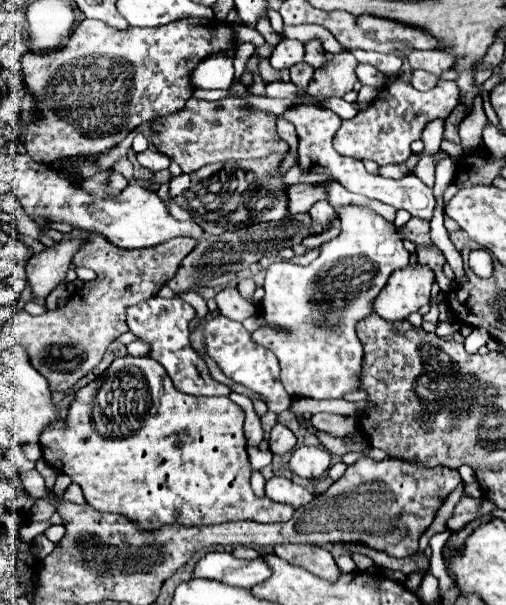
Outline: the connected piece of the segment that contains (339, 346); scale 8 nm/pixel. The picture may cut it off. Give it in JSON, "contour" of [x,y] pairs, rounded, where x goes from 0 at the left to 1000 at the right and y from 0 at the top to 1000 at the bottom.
{"contour":[[[688,340],[672,344],[668,354],[676,383],[660,397],[636,403],[636,417],[617,436],[589,440],[557,430],[534,436],[526,446],[526,486],[514,502],[526,539],[506,545],[498,562],[542,582],[557,608],[553,628],[577,658],[676,658],[680,651],[708,645],[719,608],[719,575],[704,555],[704,536],[739,516],[735,502],[759,469],[775,450],[798,443],[810,426],[806,413],[794,407],[794,393],[779,383],[775,367],[759,364],[743,350],[711,340]]]}

